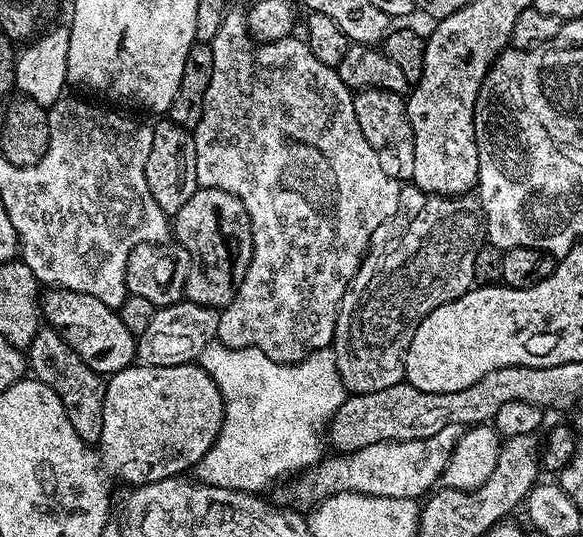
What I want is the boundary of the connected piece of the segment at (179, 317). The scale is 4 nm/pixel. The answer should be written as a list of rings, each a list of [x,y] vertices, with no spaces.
[[[179,301],[159,307],[148,329],[137,336],[136,359],[144,367],[167,367],[193,363],[201,356],[208,344],[215,342],[218,333],[219,312],[213,307],[202,307],[199,303]]]

